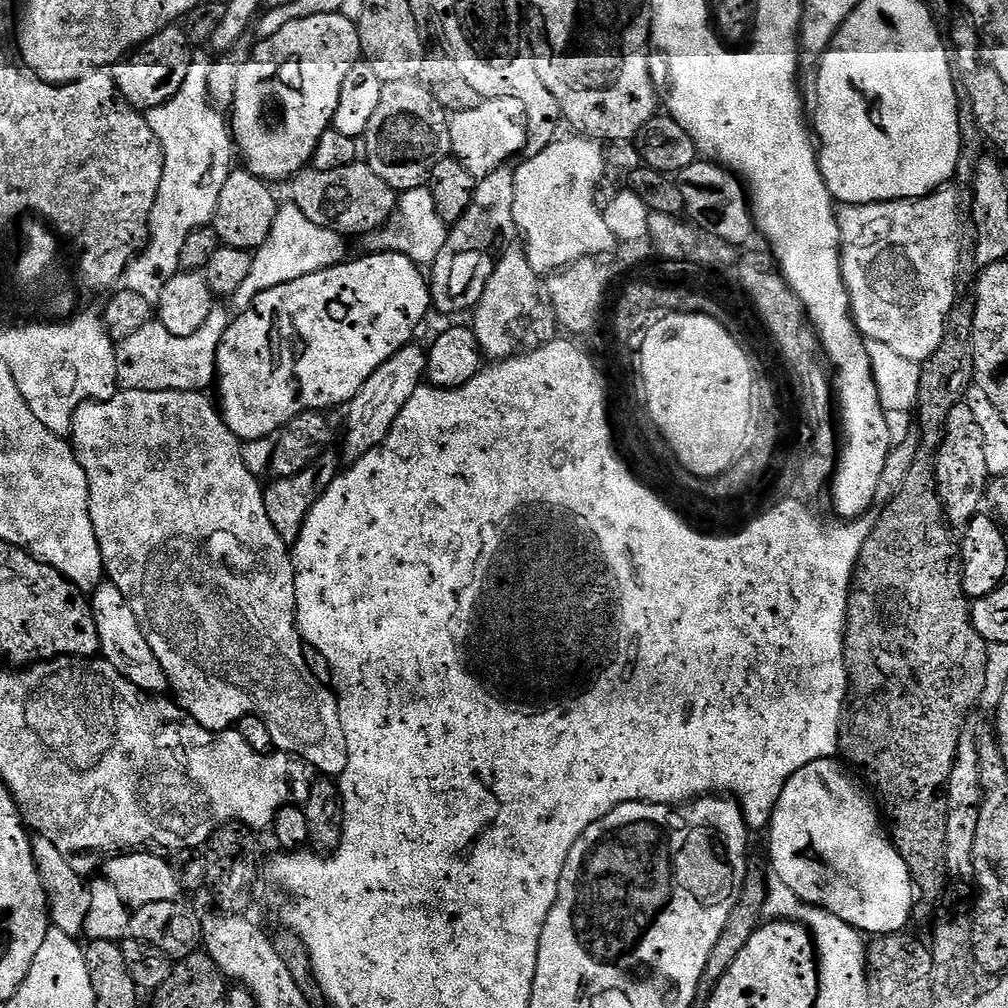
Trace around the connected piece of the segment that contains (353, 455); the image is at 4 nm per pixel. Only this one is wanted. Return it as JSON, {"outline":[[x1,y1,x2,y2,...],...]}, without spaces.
{"outline":[[414,344,404,345,390,359,382,364,360,387,358,394,346,406,346,430,344,432,344,448,340,450,341,461,345,465,356,464,372,449,379,448,389,439,394,423,400,417,403,406,413,397,414,390,421,387,427,373,427,351,414,347]]}

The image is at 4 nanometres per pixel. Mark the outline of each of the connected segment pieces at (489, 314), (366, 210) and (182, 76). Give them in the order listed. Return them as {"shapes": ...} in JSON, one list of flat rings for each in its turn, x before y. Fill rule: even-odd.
{"shapes":[[[509,247,497,259,494,274,490,274,490,282,486,282,486,290,471,313,471,330,480,344,481,353,492,362,509,360,512,356,541,348,558,336,556,316,546,299,541,273,530,266,527,251,516,247]],[[366,162,350,166,338,166,338,170,323,172,307,167,292,177,291,203,296,204,302,213,316,226,331,228,344,238,361,238,368,232,378,231,397,214,398,193,390,187]],[[180,26,163,28,154,38,140,45,119,64,111,65,110,71,120,97,137,112,147,113,151,108,170,102,186,80,190,70,193,49,187,31]]]}

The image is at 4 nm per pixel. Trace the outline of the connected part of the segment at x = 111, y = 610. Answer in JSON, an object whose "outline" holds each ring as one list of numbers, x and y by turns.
{"outline":[[111,582,101,583,100,587,91,593,90,603,92,613,94,614,94,626,98,626,100,652,103,659,108,660,110,666,114,666,114,670,118,670,118,674,122,674,122,678,126,678,133,686,140,689,141,692,149,694,167,693,169,691,168,675,161,668,154,650,150,650,150,642,146,642,146,638,138,626,138,618,134,614,132,607,128,604,128,599,122,594,122,590,118,590,118,586]]}

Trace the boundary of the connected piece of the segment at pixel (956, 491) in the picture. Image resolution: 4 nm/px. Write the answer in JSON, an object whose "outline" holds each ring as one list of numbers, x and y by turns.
{"outline":[[962,402,954,406,954,410,950,410,948,429,944,431,944,441,940,453,936,455,936,481,949,525,963,526,981,511,980,503,985,503,990,477,986,470,982,430,967,402]]}

